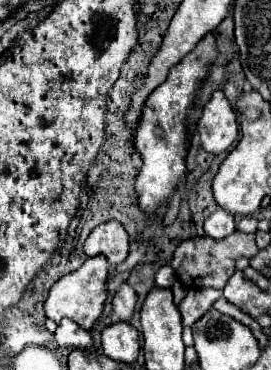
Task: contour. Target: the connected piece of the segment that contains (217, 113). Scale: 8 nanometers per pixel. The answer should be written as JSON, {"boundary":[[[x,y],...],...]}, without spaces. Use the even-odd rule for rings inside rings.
{"boundary":[[[220,89],[214,91],[212,99],[202,109],[202,117],[198,119],[198,135],[202,149],[212,155],[226,151],[238,139],[236,113]]]}

